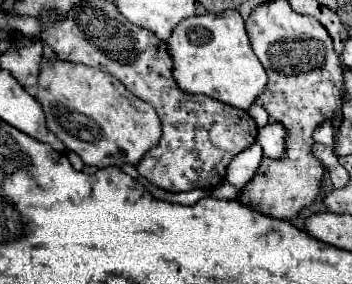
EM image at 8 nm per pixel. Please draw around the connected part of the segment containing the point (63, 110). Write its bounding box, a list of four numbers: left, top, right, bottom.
[38,61,162,167]

